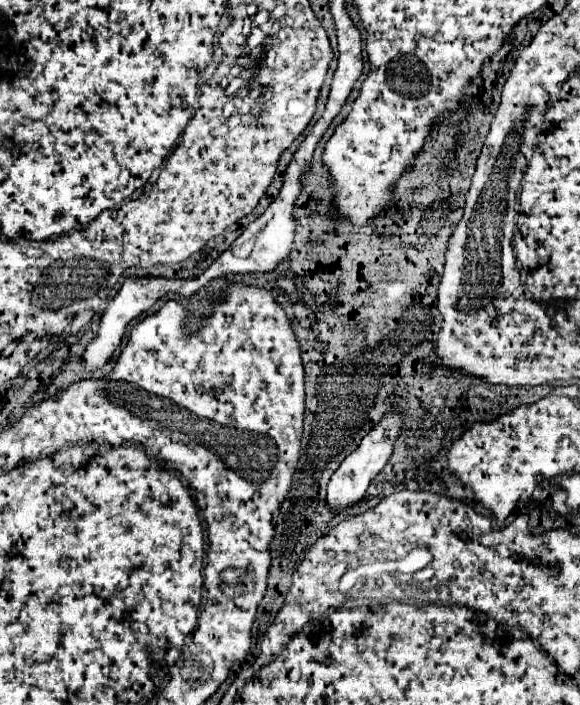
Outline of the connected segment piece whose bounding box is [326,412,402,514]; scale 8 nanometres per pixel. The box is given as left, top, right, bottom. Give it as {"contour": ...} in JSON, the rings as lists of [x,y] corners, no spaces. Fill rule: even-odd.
{"contour":[[[398,412],[388,414],[380,424],[376,424],[376,428],[372,428],[372,432],[368,432],[362,438],[360,446],[350,456],[346,456],[346,460],[340,464],[340,468],[332,474],[332,478],[328,482],[326,506],[334,514],[340,512],[340,510],[344,510],[344,508],[356,506],[364,498],[364,494],[366,494],[372,478],[386,466],[386,462],[388,462],[388,458],[392,454],[392,446],[394,446],[394,440],[396,440],[398,432],[400,432],[400,426],[402,426],[402,418],[398,416]]]}

